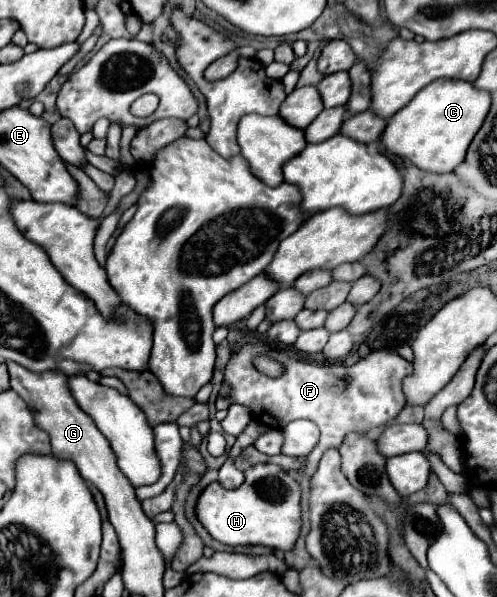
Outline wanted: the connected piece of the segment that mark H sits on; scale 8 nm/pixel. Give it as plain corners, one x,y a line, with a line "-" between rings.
256,464
248,468
246,480
236,490
226,490
220,482
208,484
198,502
196,518
208,534
228,546
262,544
270,548
290,550
300,530
300,486
280,466

